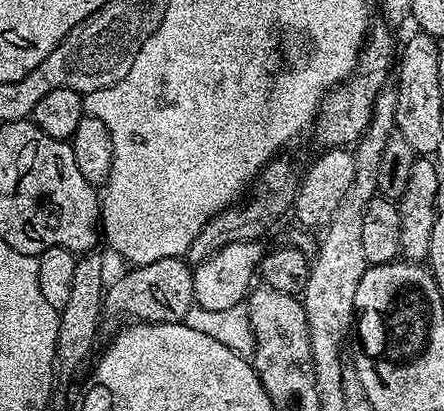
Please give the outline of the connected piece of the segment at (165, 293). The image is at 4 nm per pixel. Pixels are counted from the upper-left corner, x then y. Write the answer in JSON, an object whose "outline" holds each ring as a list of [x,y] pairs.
{"outline":[[[178,256],[158,258],[158,262],[132,266],[127,270],[125,276],[107,285],[102,305],[105,313],[128,315],[129,321],[141,324],[179,324],[186,310],[195,305],[194,278],[187,259]]]}

